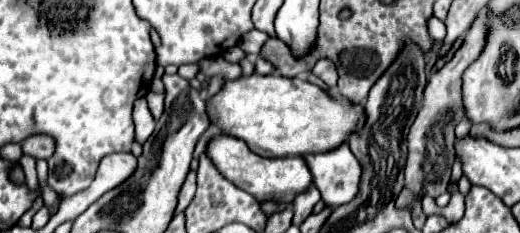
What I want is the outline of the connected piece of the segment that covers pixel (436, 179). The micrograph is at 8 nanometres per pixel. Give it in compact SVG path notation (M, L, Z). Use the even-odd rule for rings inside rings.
M477 16L473 22L473 28L465 34L463 46L455 52L453 60L443 66L439 72L435 72L425 88L423 106L411 126L409 132L409 156L405 166L405 192L401 192L397 206L411 204L411 192L413 194L427 194L431 198L437 198L447 192L449 176L451 176L451 164L455 160L453 152L453 140L455 140L455 126L463 116L463 102L461 102L461 74L463 70L477 60L481 54L481 48L485 46L485 20Z

